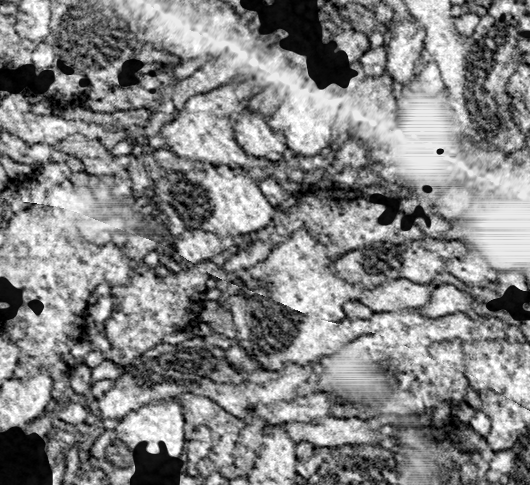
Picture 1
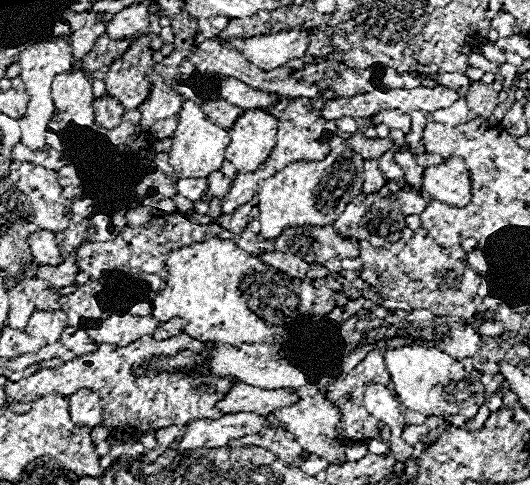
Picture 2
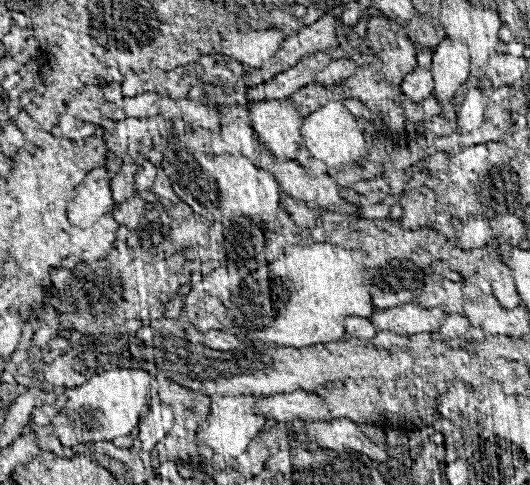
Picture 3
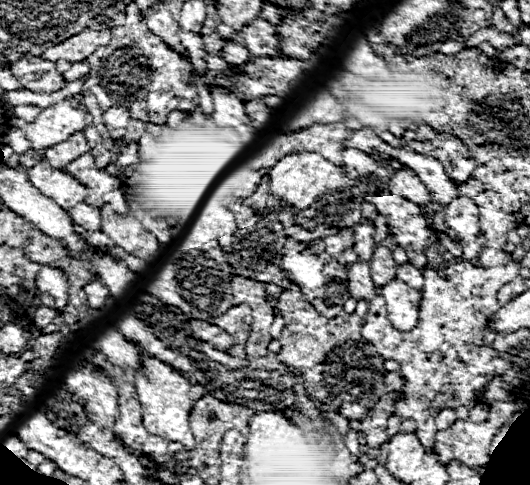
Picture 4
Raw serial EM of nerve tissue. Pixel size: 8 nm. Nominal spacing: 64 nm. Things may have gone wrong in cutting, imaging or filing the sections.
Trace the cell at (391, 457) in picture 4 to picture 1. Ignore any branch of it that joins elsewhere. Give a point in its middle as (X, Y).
(20, 402)

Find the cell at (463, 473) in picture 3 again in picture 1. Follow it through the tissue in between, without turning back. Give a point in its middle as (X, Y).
(504, 462)

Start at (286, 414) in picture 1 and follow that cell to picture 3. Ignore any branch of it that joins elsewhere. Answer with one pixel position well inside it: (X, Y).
(298, 407)

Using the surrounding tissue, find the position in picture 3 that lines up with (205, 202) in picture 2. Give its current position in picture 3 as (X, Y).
(331, 188)

